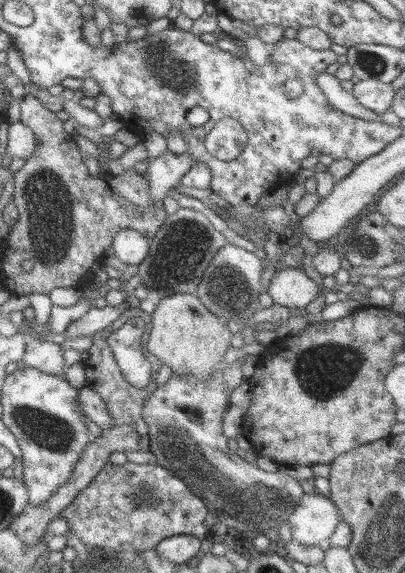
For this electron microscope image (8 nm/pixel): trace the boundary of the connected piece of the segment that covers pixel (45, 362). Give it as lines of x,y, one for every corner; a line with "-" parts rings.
33,338
27,342
21,363
47,375
64,377
62,348
51,341

